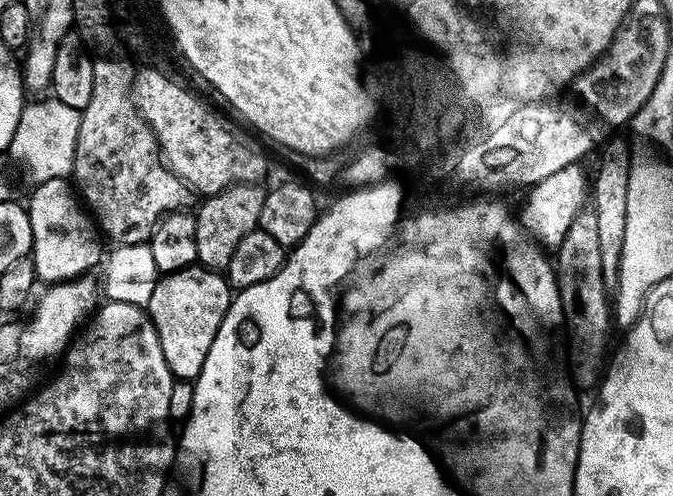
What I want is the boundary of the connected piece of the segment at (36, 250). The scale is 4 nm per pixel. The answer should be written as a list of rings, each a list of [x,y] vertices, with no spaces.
[[[60,179],[42,182],[32,191],[26,207],[34,230],[31,258],[36,267],[37,281],[51,286],[91,273],[91,268],[96,263],[97,267],[102,260],[99,244],[102,236],[91,215],[82,207],[75,187],[67,179]]]

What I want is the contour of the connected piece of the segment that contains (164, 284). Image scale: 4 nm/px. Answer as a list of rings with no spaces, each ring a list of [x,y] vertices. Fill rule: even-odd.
[[[203,266],[183,268],[159,277],[146,311],[156,328],[166,366],[176,380],[192,382],[200,375],[233,295],[233,289],[219,271]]]

